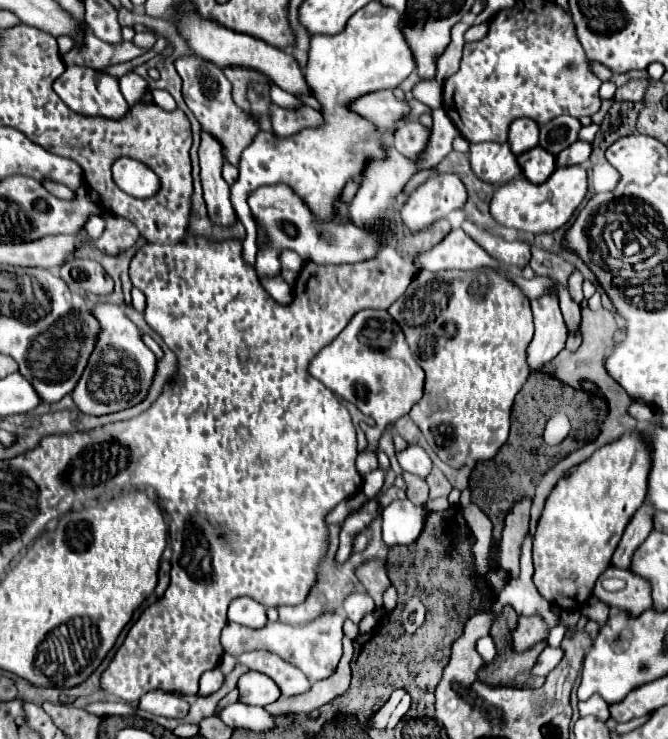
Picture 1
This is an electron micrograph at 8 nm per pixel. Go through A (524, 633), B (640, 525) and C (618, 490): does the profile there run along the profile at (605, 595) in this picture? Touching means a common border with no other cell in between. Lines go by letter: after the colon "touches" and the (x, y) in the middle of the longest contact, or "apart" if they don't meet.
A: apart
B: touches (619, 567)
C: touches (597, 579)

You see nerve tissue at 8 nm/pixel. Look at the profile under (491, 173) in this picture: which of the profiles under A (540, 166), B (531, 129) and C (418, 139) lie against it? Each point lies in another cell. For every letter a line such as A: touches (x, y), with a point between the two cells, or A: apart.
A: touches (519, 165)
B: touches (511, 149)
C: apart

